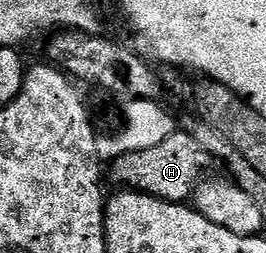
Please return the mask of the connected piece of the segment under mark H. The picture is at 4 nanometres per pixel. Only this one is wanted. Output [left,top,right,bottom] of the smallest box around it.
[114,131,211,202]

